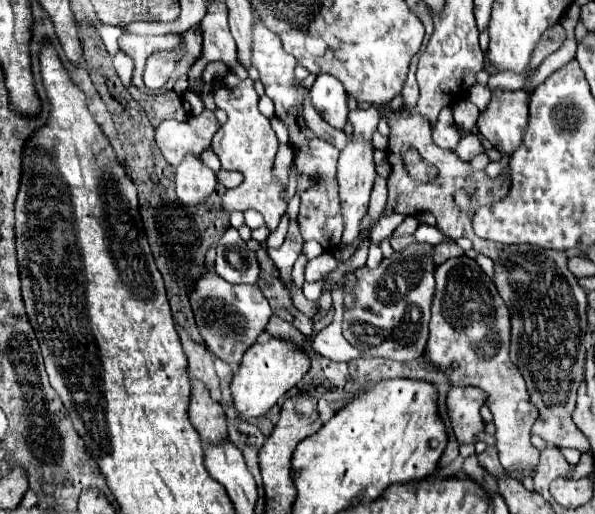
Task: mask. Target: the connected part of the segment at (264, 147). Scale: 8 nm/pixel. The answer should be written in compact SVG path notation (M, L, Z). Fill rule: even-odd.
M227 75L217 85L215 101L217 101L217 107L223 109L229 119L213 137L211 147L217 153L217 157L221 159L223 169L237 169L245 177L245 181L239 187L229 189L225 193L223 209L227 213L257 209L265 217L265 223L269 225L269 229L275 231L279 225L279 219L283 217L283 213L287 209L287 201L283 197L285 187L273 175L273 161L275 161L279 141L269 125L269 119L263 113L259 113L259 109L257 109L259 95L253 89L253 81L251 79L241 81L237 75Z

